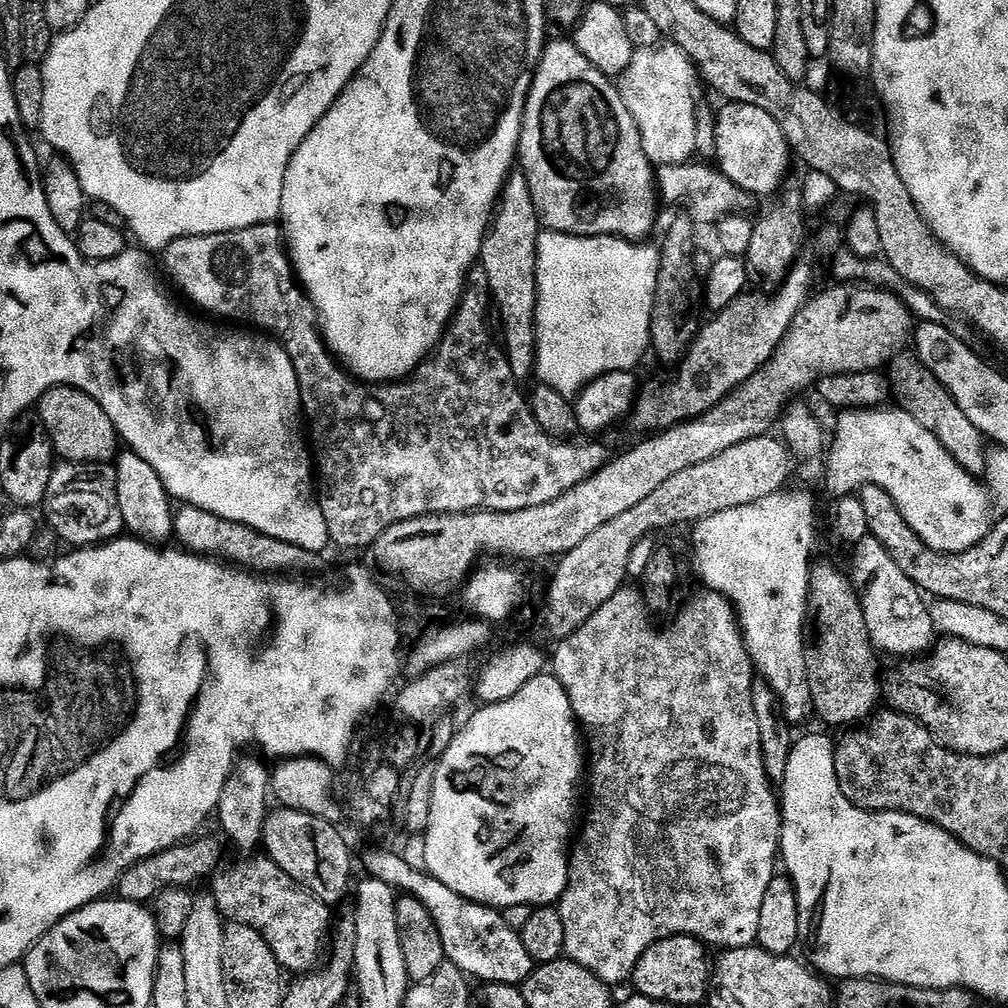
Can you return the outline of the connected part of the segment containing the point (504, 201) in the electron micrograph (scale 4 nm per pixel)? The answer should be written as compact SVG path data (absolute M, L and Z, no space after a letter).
M523 174L509 175L504 181L504 190L500 193L498 207L492 217L488 235L484 238L479 258L479 263L490 278L495 307L500 307L500 316L504 319L502 343L513 370L520 378L524 378L528 371L533 371L536 362L536 255L542 231L540 220L542 216L532 196L528 177Z

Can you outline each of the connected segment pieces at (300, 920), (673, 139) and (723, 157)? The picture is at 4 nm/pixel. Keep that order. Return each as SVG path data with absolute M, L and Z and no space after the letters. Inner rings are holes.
M268 856L222 873L217 873L210 882L212 898L222 916L233 924L260 930L285 971L306 974L310 972L308 964L313 969L319 967L324 942L333 927L331 905L327 901L294 880Z
M657 36L648 43L643 43L633 49L631 62L621 73L618 80L618 87L626 102L627 109L633 114L638 122L640 137L643 138L643 148L650 158L656 157L658 152L670 152L676 154L678 158L688 158L696 148L696 138L698 136L696 128L698 122L694 119L696 112L696 88L692 82L700 78L697 65L700 60L693 56L682 54L680 43L671 36Z
M744 112L740 116L728 116L732 124L724 128L724 120L715 117L714 134L716 135L716 160L719 171L736 184L745 193L753 192L756 196L768 196L771 192L781 191L780 183L784 180L784 171L788 168L788 151L790 145L787 136L780 128L776 117L770 120L744 120ZM752 132L752 136L748 136ZM780 188L780 189L779 189Z

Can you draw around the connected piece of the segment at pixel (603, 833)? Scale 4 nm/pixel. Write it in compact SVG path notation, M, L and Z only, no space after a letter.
M625 586L618 590L618 594L614 594L614 598L610 598L606 602L602 602L602 606L598 606L598 610L594 610L594 614L586 621L578 630L574 630L574 634L570 634L570 638L559 641L555 645L556 653L550 656L550 668L554 675L562 682L562 686L568 691L570 702L576 711L576 719L586 729L586 736L592 739L592 748L590 744L590 780L592 776L592 809L588 812L588 821L584 824L584 837L575 841L574 847L570 852L570 863L568 866L568 885L564 891L564 895L558 901L558 907L562 914L562 924L566 926L566 946L564 947L567 959L578 962L582 966L586 966L588 970L593 972L600 980L609 986L620 984L623 980L627 981L631 977L632 971L638 966L638 962L642 958L642 954L646 954L646 950L650 950L650 946L654 946L659 940L665 940L668 936L697 936L703 940L705 944L713 949L727 950L730 948L751 948L758 941L758 922L762 918L762 898L766 898L766 886L770 886L773 876L778 872L778 853L780 852L780 830L782 827L782 804L778 799L778 792L775 787L768 792L672 792L672 760L674 760L674 752L676 752L676 738L678 736L688 736L690 730L696 728L696 696L704 696L710 698L710 682L714 682L714 674L728 674L728 676L740 676L744 680L754 680L754 669L752 667L752 659L748 653L748 648L744 644L744 633L740 631L740 621L736 619L736 609L732 607L732 603L726 597L718 592L709 591L708 596L700 596L693 604L688 604L684 609L681 607L675 613L672 625L665 632L659 632L652 625L653 617L650 615L644 598L641 595L641 589L634 586Z

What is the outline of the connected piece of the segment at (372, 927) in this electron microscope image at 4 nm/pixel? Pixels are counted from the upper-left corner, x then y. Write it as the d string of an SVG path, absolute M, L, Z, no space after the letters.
M364 878L360 884L360 889L356 892L356 913L354 919L356 921L356 966L355 975L360 980L360 991L358 992L358 1000L361 1005L372 998L374 994L382 994L376 992L378 982L386 982L388 978L408 978L408 967L406 966L406 958L402 954L402 938L398 930L398 914L396 913L396 901L398 899L397 889L392 888L382 880Z

